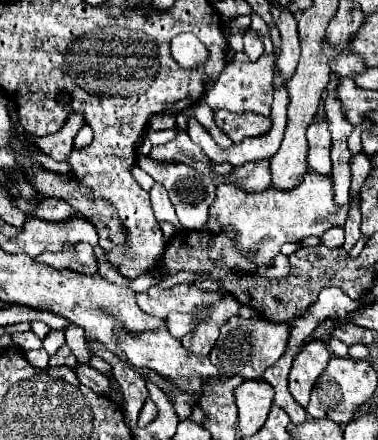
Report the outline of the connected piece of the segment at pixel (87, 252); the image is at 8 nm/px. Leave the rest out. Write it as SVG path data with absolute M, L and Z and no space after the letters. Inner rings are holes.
M79 243L75 249L65 249L61 253L41 253L37 261L55 269L73 269L77 273L97 275L97 257L93 247L87 243Z

